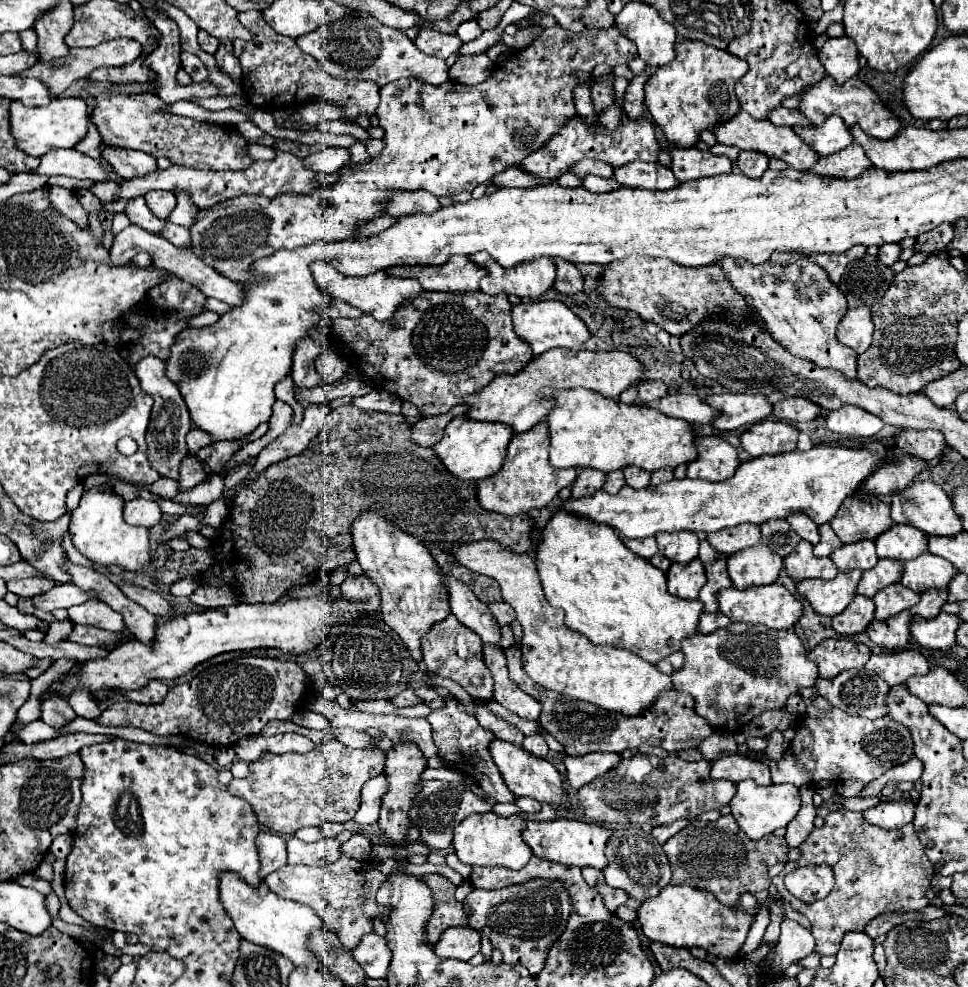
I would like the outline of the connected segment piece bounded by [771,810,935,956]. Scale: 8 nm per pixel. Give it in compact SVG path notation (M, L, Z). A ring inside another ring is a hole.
M837 810L825 818L823 828L815 828L809 840L799 846L801 858L797 862L787 862L783 872L771 882L779 894L791 904L795 912L811 922L811 934L815 938L817 954L837 954L841 938L847 932L863 930L873 918L883 912L895 910L921 910L929 906L925 892L931 888L931 878L935 874L931 860L925 856L923 846L915 834L913 823L901 830L881 830L863 820L859 812ZM805 864L829 864L835 872L833 890L817 902L803 902L789 894L783 884L785 874L793 866Z

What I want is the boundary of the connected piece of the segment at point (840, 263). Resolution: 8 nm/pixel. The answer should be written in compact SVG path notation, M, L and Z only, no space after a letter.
M855 246L849 252L843 252L841 256L809 256L809 260L813 260L815 264L819 264L827 272L829 280L833 280L833 284L839 284L845 266L851 260L861 258L863 254L865 254L865 246Z

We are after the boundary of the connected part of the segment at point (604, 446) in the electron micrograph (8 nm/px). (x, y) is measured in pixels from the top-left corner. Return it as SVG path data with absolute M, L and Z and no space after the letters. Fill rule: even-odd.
M581 388L565 392L553 390L553 396L557 402L547 422L551 434L549 462L555 468L593 468L609 474L633 464L647 472L655 472L689 464L697 458L695 436L691 424L685 420L669 418L655 408L623 404Z

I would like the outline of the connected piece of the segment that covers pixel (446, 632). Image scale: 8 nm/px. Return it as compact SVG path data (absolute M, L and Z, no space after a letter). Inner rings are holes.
M453 614L447 616L447 620L437 622L421 640L423 644L423 662L429 670L435 670L439 676L447 676L461 684L473 698L491 698L493 696L493 678L483 662L483 642L477 634L473 634L467 626L463 626ZM459 638L465 638L465 658L463 652L459 652L457 642Z

